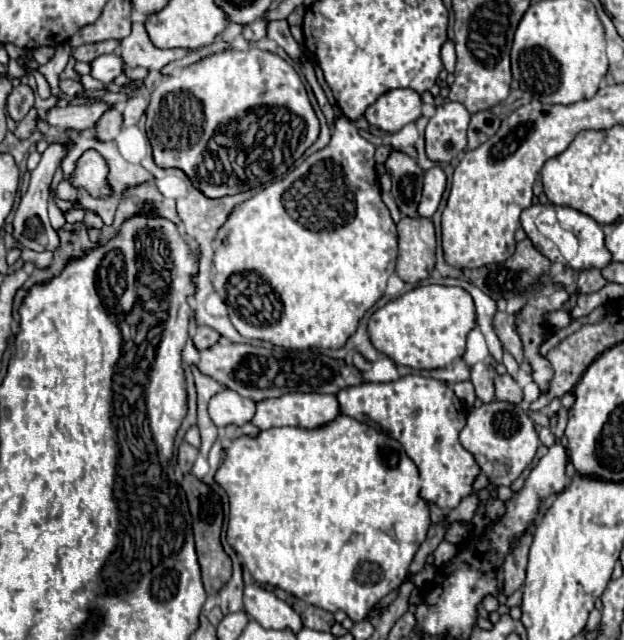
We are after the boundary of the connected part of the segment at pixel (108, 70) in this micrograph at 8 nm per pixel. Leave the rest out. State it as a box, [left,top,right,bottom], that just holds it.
[91,54,123,84]

